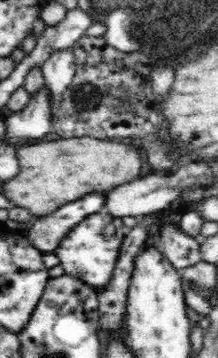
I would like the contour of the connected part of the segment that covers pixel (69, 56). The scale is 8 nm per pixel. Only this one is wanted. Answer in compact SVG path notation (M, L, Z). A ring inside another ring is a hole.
M72 48L50 52L48 60L42 66L42 73L53 107L75 78L75 54Z

